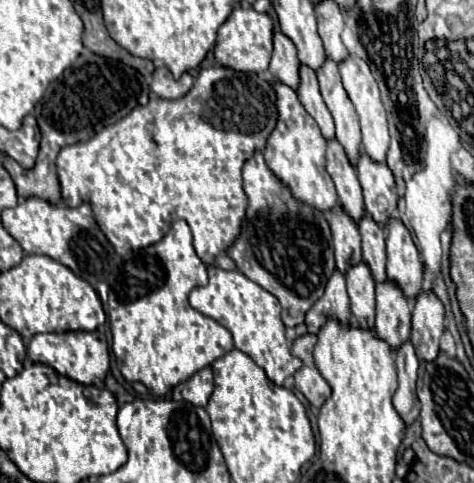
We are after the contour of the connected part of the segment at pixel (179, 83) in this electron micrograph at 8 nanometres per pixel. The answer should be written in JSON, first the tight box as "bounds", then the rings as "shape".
{"bounds":[151,66,193,100],"shape":[[[159,66],[159,68],[153,72],[151,90],[153,90],[159,98],[167,98],[167,100],[183,98],[183,96],[191,90],[191,86],[193,86],[193,78],[191,78],[189,74],[183,74],[179,80],[175,80],[167,66]]]}

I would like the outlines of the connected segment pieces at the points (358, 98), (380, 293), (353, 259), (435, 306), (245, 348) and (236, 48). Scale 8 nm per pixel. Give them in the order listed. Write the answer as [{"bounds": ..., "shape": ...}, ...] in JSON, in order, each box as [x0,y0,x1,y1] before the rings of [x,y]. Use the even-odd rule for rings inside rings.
[{"bounds":[339,56,389,162],"shape":[[[349,56],[345,62],[341,62],[339,70],[341,70],[341,76],[343,76],[343,86],[347,90],[347,96],[353,102],[353,106],[357,110],[357,116],[359,116],[361,134],[363,134],[363,150],[369,158],[373,158],[373,162],[385,162],[385,156],[387,156],[387,150],[389,150],[389,132],[387,132],[385,108],[383,108],[381,98],[379,98],[377,82],[375,82],[373,74],[369,72],[369,66],[355,56]]]},{"bounds":[375,280,411,352],"shape":[[[389,280],[377,284],[375,292],[377,292],[375,334],[377,338],[385,338],[385,342],[389,342],[389,348],[397,352],[397,346],[401,346],[401,342],[409,342],[409,318],[411,318],[409,300]]]},{"bounds":[327,206,363,274],"shape":[[[341,206],[333,208],[327,220],[331,226],[331,234],[333,234],[337,270],[341,270],[341,274],[347,274],[353,266],[357,266],[357,262],[363,262],[359,230],[355,222],[343,212]]]},{"bounds":[411,292,445,362],"shape":[[[421,292],[413,308],[413,328],[411,342],[417,350],[417,358],[423,362],[433,362],[439,354],[439,338],[445,332],[443,304],[433,292]]]},{"bounds":[189,268,301,386],"shape":[[[209,268],[209,284],[203,288],[195,288],[189,294],[189,302],[195,310],[211,316],[215,322],[225,326],[235,340],[235,348],[249,354],[255,364],[265,370],[267,378],[273,384],[281,386],[287,376],[293,376],[301,368],[301,360],[291,356],[285,340],[279,300],[263,290],[257,282],[249,280],[245,274],[237,270],[227,272],[221,268]]]},{"bounds":[215,6,275,72],"shape":[[[237,6],[233,14],[227,18],[227,22],[217,32],[217,44],[215,44],[215,60],[223,66],[229,66],[233,70],[241,72],[263,72],[269,66],[271,52],[273,52],[273,30],[275,22],[269,14],[255,12],[253,8],[241,8]]]}]

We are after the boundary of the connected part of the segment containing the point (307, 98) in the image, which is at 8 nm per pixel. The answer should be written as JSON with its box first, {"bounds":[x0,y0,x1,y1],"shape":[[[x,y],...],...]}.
{"bounds":[297,66,335,140],"shape":[[[301,66],[299,70],[301,74],[301,86],[297,90],[297,96],[303,104],[303,108],[311,114],[311,118],[317,122],[321,134],[325,140],[329,138],[335,138],[335,126],[333,126],[333,118],[321,98],[321,92],[319,92],[319,84],[317,84],[317,76],[311,68],[307,66]]]}

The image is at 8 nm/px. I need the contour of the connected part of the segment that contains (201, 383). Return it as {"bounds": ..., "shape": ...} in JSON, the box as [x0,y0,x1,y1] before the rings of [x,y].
{"bounds":[171,366,213,408],"shape":[[[207,366],[201,372],[197,372],[195,376],[191,376],[189,380],[175,386],[171,398],[193,402],[193,406],[205,408],[207,402],[209,402],[211,392],[213,392],[213,374],[211,374],[211,368]]]}

